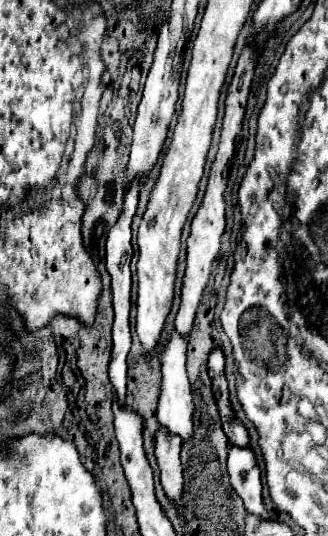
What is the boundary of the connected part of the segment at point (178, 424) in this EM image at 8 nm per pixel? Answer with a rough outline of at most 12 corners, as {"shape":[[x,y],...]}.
{"shape":[[174,331],[160,355],[158,423],[192,439],[186,341]]}

